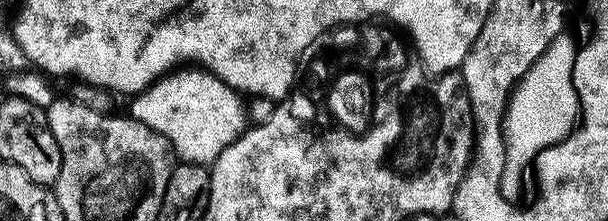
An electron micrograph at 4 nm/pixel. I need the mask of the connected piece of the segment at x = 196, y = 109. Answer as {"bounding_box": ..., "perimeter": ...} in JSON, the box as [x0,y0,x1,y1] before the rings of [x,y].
{"bounding_box":[131,69,246,165],"perimeter":[[[192,69],[196,71],[173,70],[156,80],[152,86],[139,92],[131,100],[131,118],[144,123],[163,137],[172,148],[175,158],[185,163],[203,163],[211,165],[217,157],[231,145],[239,135],[246,130],[246,107],[240,104],[241,96],[221,81],[219,77],[207,69]]]}

